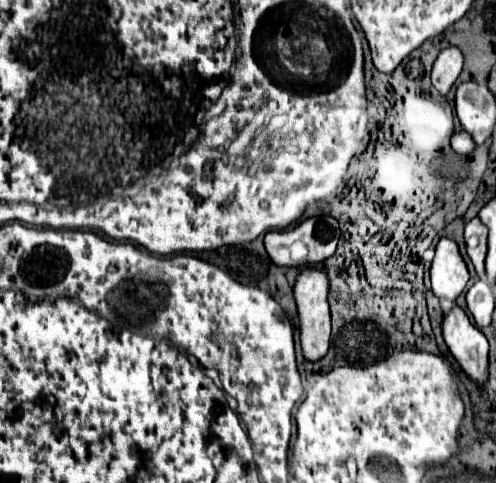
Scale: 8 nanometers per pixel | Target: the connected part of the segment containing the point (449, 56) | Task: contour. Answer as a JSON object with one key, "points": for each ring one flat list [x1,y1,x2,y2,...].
{"points":[[447,47,439,53,435,59,433,71,431,71,431,83,441,93,447,95,453,83,457,81,459,73,463,69,463,53,457,47]]}

